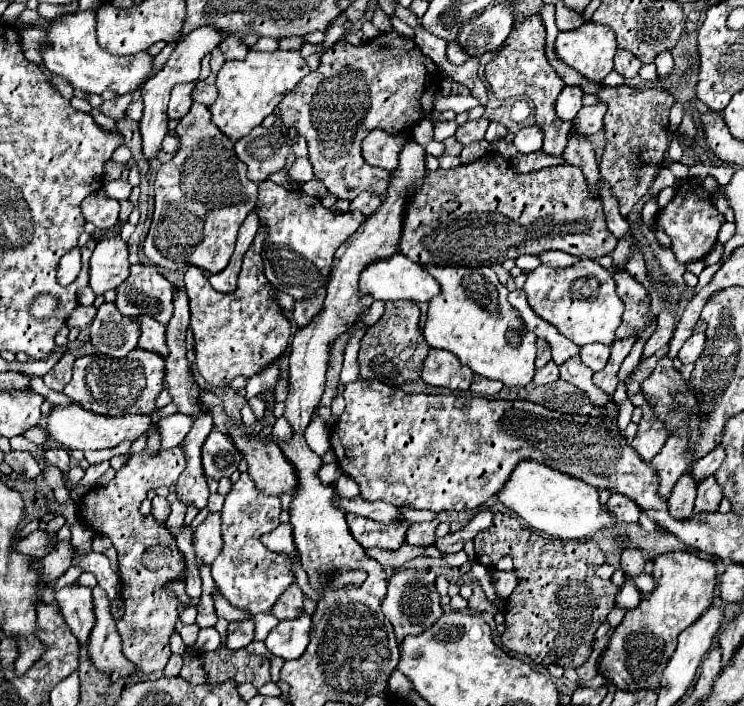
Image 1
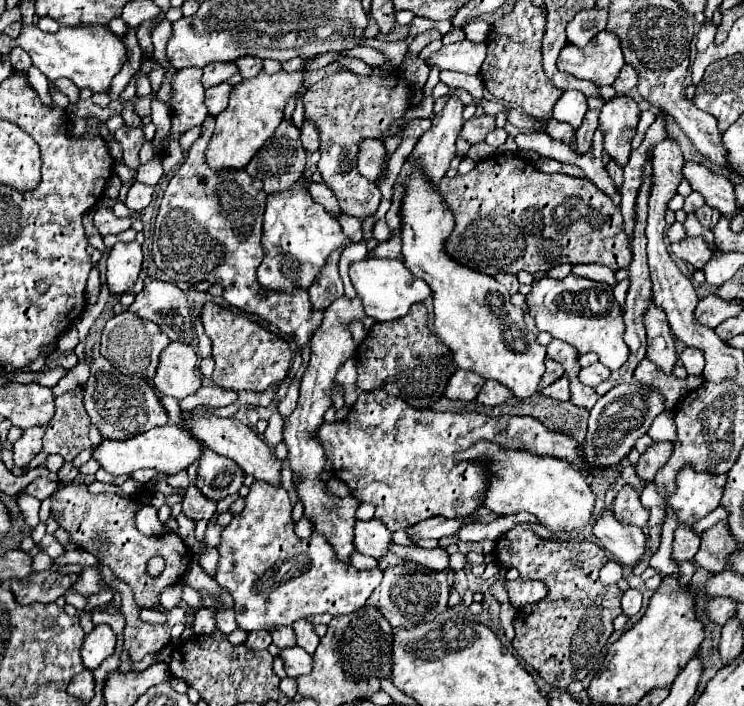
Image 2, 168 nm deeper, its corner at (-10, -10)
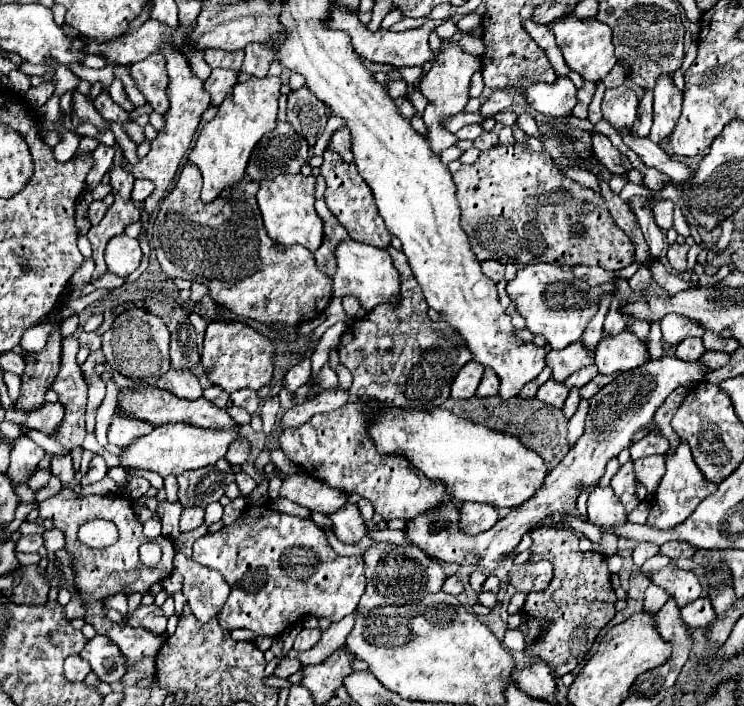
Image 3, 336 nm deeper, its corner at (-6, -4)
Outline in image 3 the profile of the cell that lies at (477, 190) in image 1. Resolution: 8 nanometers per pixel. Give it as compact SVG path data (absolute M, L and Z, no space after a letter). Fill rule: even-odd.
M523 144L495 146L481 152L475 164L461 166L453 174L453 182L457 186L457 200L461 208L461 228L467 232L471 248L479 262L499 260L501 264L515 264L519 268L541 262L561 268L601 266L613 272L633 262L633 244L629 242L625 232L613 222L605 200L593 190L563 176L559 168L551 164L551 156L547 152L535 152ZM575 216L583 216L583 224L587 224L587 236L583 240L575 240L571 236L571 220L575 220Z

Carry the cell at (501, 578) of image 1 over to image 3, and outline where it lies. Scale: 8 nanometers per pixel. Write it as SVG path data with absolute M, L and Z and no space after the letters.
M549 562L515 564L509 572L511 586L515 586L517 592L523 592L523 594L545 590L551 578L553 578L553 566Z

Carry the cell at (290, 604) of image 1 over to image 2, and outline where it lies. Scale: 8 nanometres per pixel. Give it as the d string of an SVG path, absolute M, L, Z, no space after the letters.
M299 618L293 624L293 630L295 630L295 636L297 636L297 644L303 646L309 654L313 654L315 648L317 648L317 644L319 644L319 636L315 634L313 624L307 618Z

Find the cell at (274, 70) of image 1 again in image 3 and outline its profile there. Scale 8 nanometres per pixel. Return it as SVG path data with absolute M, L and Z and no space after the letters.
M265 76L265 78L251 78L241 82L233 88L233 94L223 100L219 106L217 116L207 122L195 142L195 148L189 154L191 164L201 170L203 188L201 200L203 204L213 202L221 196L223 190L233 188L245 176L245 168L255 144L261 140L265 132L271 132L277 124L277 100L279 100L279 86L281 78Z

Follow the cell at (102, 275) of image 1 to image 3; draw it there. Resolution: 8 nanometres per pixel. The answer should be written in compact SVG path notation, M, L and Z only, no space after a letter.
M127 234L113 236L105 250L105 262L109 266L109 272L115 272L117 276L129 276L133 270L137 270L141 262L141 246L137 238L129 238Z

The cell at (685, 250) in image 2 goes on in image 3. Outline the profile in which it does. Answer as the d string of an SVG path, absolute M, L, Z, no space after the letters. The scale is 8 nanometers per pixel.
M673 244L673 246L669 246L667 260L669 260L669 264L671 264L671 268L675 272L683 272L687 268L687 250L689 250L687 244L683 244L683 246Z

